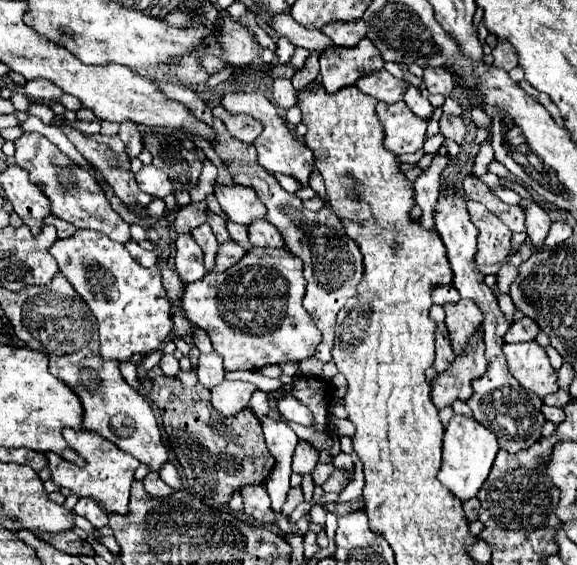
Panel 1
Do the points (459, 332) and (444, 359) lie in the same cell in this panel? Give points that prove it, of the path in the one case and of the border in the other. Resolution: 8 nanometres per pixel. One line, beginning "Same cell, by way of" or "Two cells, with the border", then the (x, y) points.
Two cells, with the border (444, 322), (448, 329), (449, 341), (451, 342), (452, 350), (457, 355)

